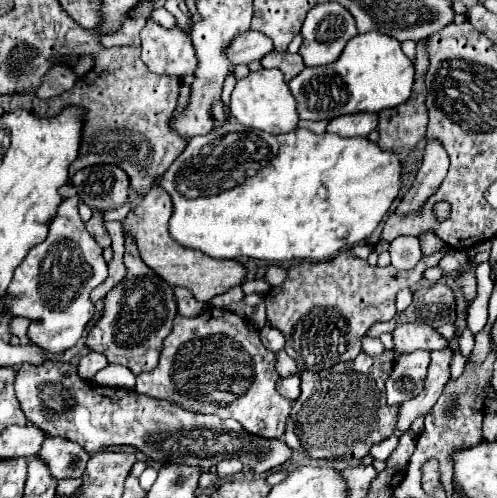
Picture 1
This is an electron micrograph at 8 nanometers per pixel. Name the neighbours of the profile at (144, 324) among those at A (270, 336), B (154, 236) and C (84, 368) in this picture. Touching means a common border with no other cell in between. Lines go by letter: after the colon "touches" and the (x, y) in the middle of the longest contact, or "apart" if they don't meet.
A: apart
B: touches (144, 261)
C: touches (103, 355)

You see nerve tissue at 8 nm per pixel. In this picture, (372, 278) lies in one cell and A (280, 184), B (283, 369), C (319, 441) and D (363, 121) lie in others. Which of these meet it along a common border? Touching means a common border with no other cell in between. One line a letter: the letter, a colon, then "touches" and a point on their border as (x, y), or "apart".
A: touches (325, 260)
B: touches (292, 358)
C: touches (330, 367)
D: apart

